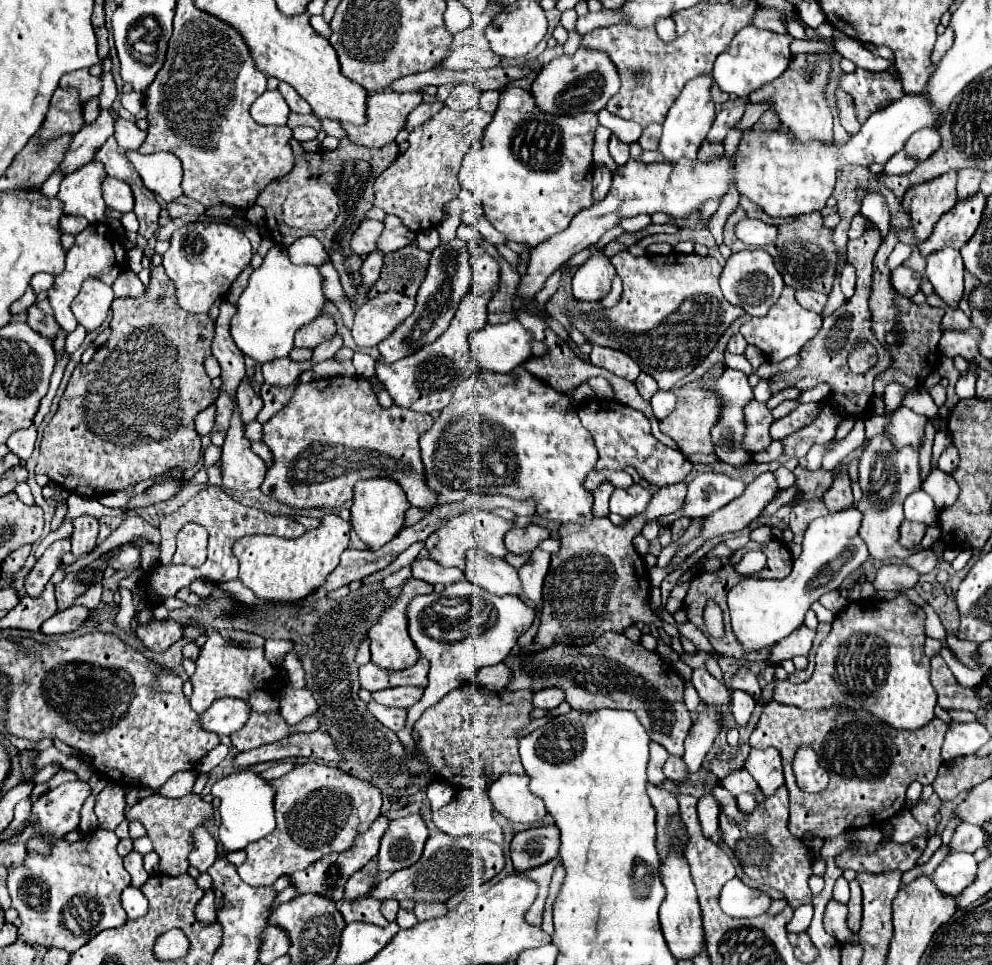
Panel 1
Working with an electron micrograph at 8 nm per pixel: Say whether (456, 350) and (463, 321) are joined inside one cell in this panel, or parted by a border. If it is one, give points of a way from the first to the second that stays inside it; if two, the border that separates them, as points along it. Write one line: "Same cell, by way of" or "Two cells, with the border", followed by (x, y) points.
Same cell, by way of (457, 336)

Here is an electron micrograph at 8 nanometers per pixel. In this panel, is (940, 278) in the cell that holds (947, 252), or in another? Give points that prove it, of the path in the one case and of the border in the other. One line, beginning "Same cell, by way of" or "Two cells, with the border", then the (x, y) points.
Same cell, by way of (947, 265)

